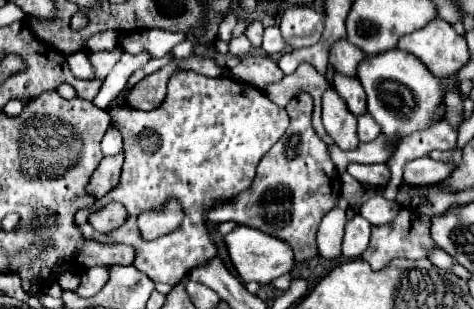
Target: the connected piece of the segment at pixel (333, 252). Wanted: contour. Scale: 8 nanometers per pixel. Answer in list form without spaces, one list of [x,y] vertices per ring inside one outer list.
[[[340,198],[336,206],[324,216],[320,228],[318,228],[318,252],[326,260],[340,258],[340,244],[344,236],[346,226],[346,200]]]

